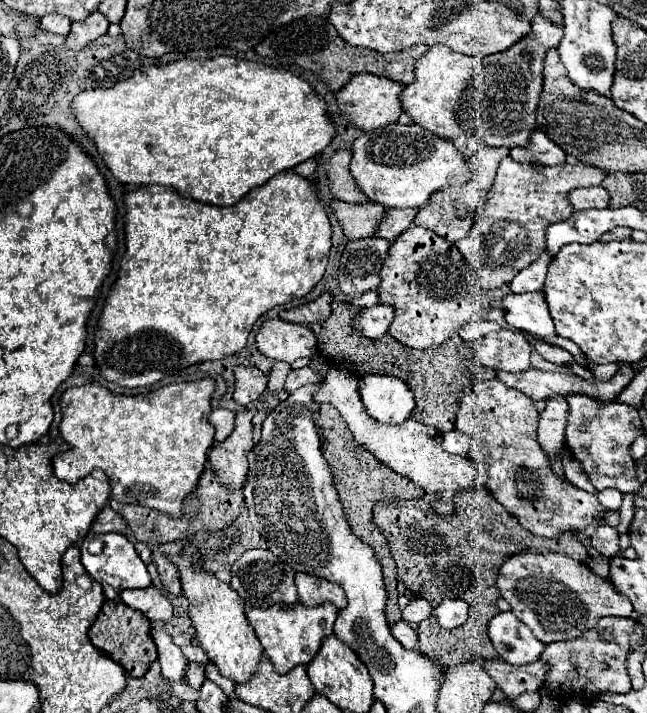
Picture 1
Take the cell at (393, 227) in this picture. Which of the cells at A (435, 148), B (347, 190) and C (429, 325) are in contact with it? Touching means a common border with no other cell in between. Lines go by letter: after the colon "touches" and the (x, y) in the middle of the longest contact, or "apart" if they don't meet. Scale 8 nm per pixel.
A: touches (403, 208)
B: apart
C: touches (401, 233)

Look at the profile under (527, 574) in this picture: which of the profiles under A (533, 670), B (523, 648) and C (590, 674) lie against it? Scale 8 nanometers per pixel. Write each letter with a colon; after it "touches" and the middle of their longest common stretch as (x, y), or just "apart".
A: apart
B: touches (528, 627)
C: touches (588, 629)

